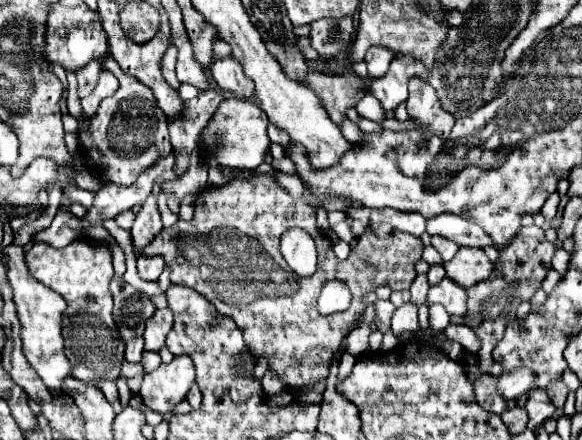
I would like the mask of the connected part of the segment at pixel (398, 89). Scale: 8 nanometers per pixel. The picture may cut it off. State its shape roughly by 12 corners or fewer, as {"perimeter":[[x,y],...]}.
{"perimeter":[[406,55],[392,59],[370,93],[390,111],[408,99]]}

